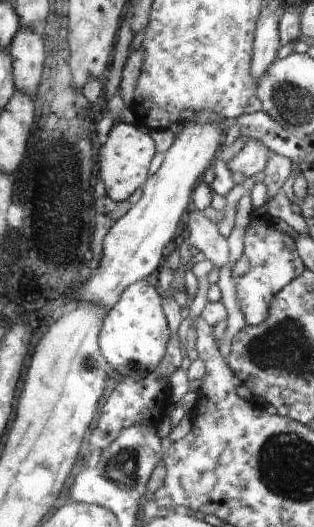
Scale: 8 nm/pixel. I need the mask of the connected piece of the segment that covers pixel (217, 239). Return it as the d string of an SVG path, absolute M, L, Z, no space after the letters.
M191 211L184 229L185 237L190 240L189 246L198 248L200 258L211 260L218 268L228 264L228 243L202 211Z

